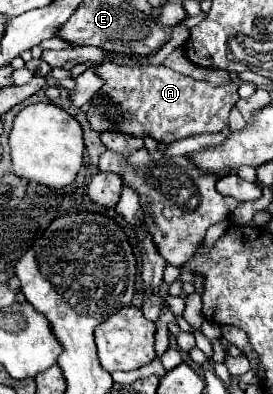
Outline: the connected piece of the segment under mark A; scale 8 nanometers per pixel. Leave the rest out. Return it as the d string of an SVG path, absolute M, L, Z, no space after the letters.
M102 63L96 75L104 81L102 89L90 99L86 119L96 133L126 133L134 137L152 137L158 143L174 143L196 133L220 133L228 125L228 113L238 97L238 81L210 85L196 81L166 65L120 67Z

